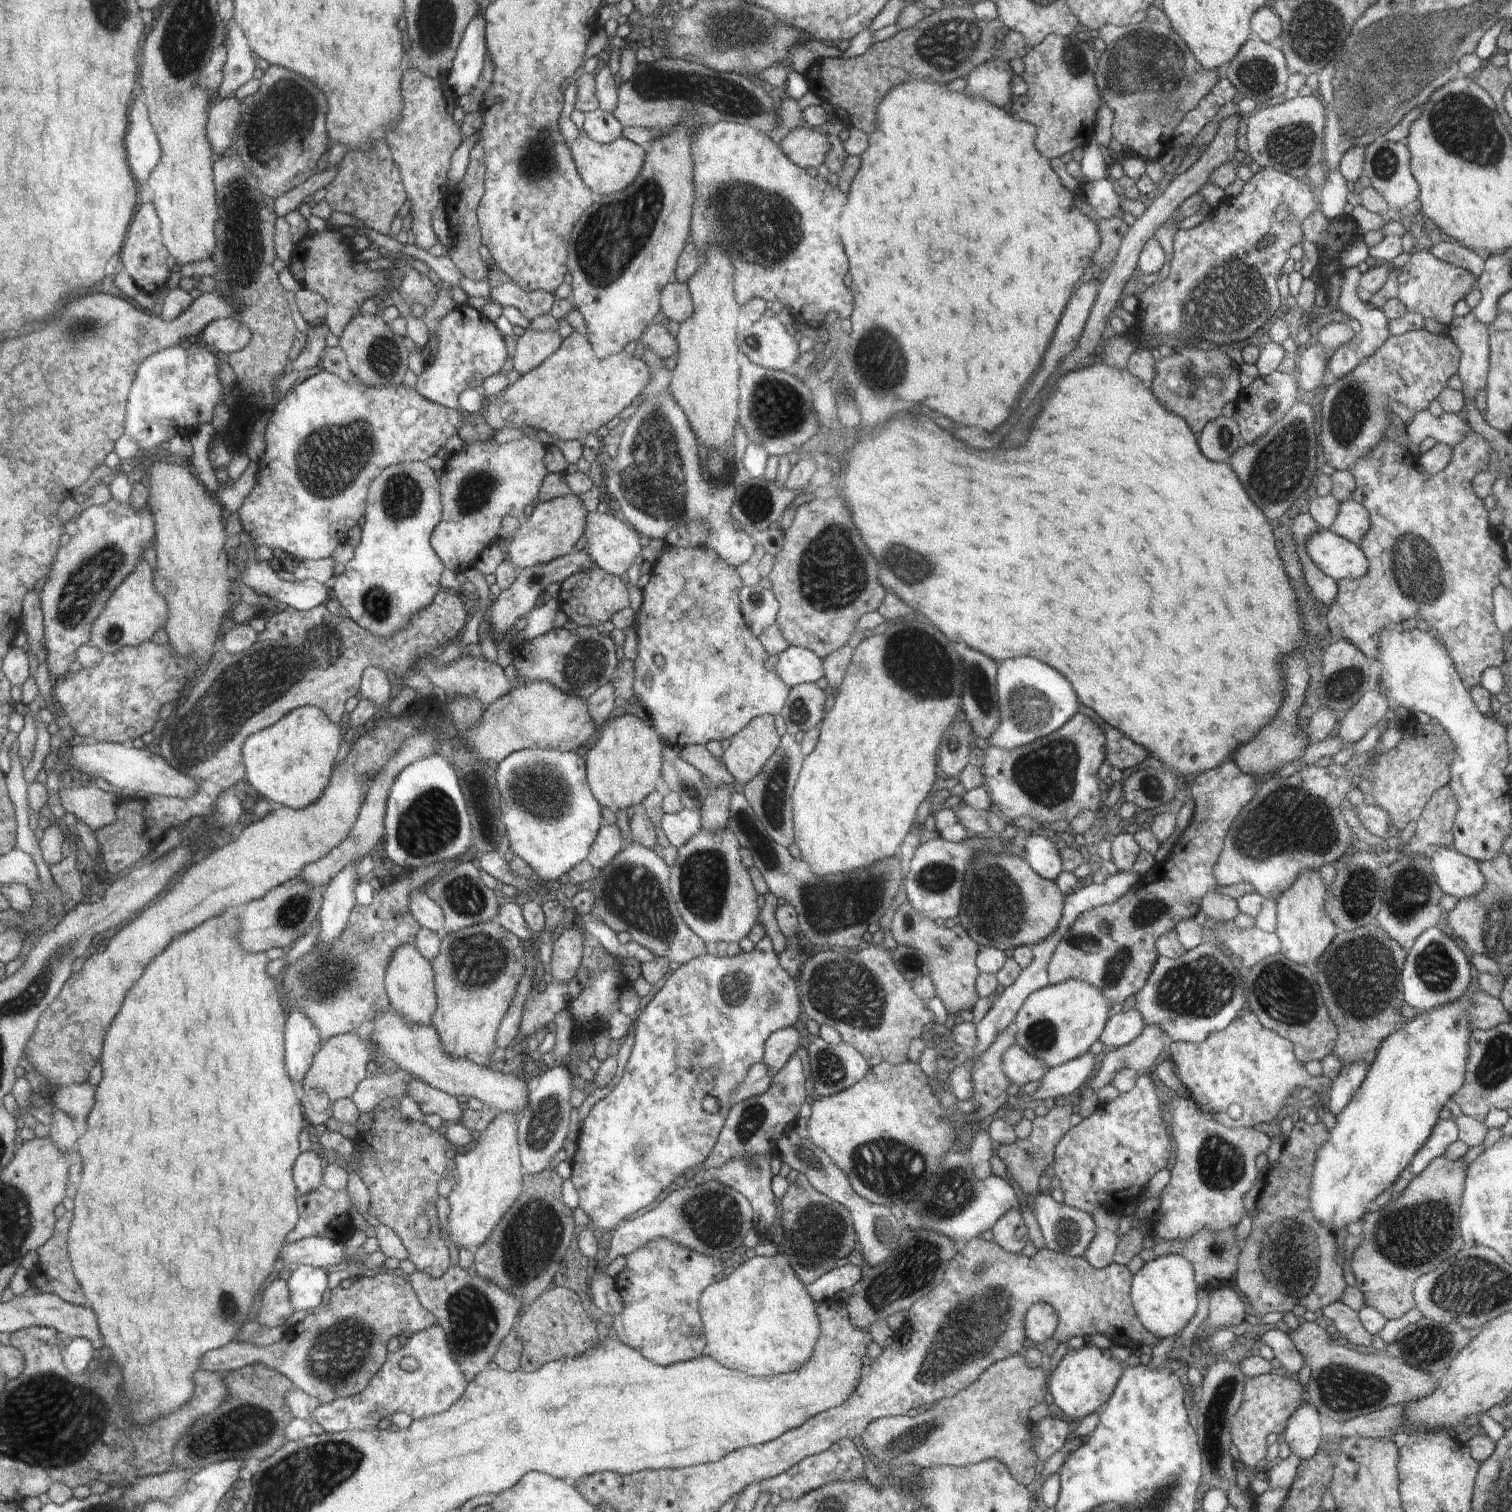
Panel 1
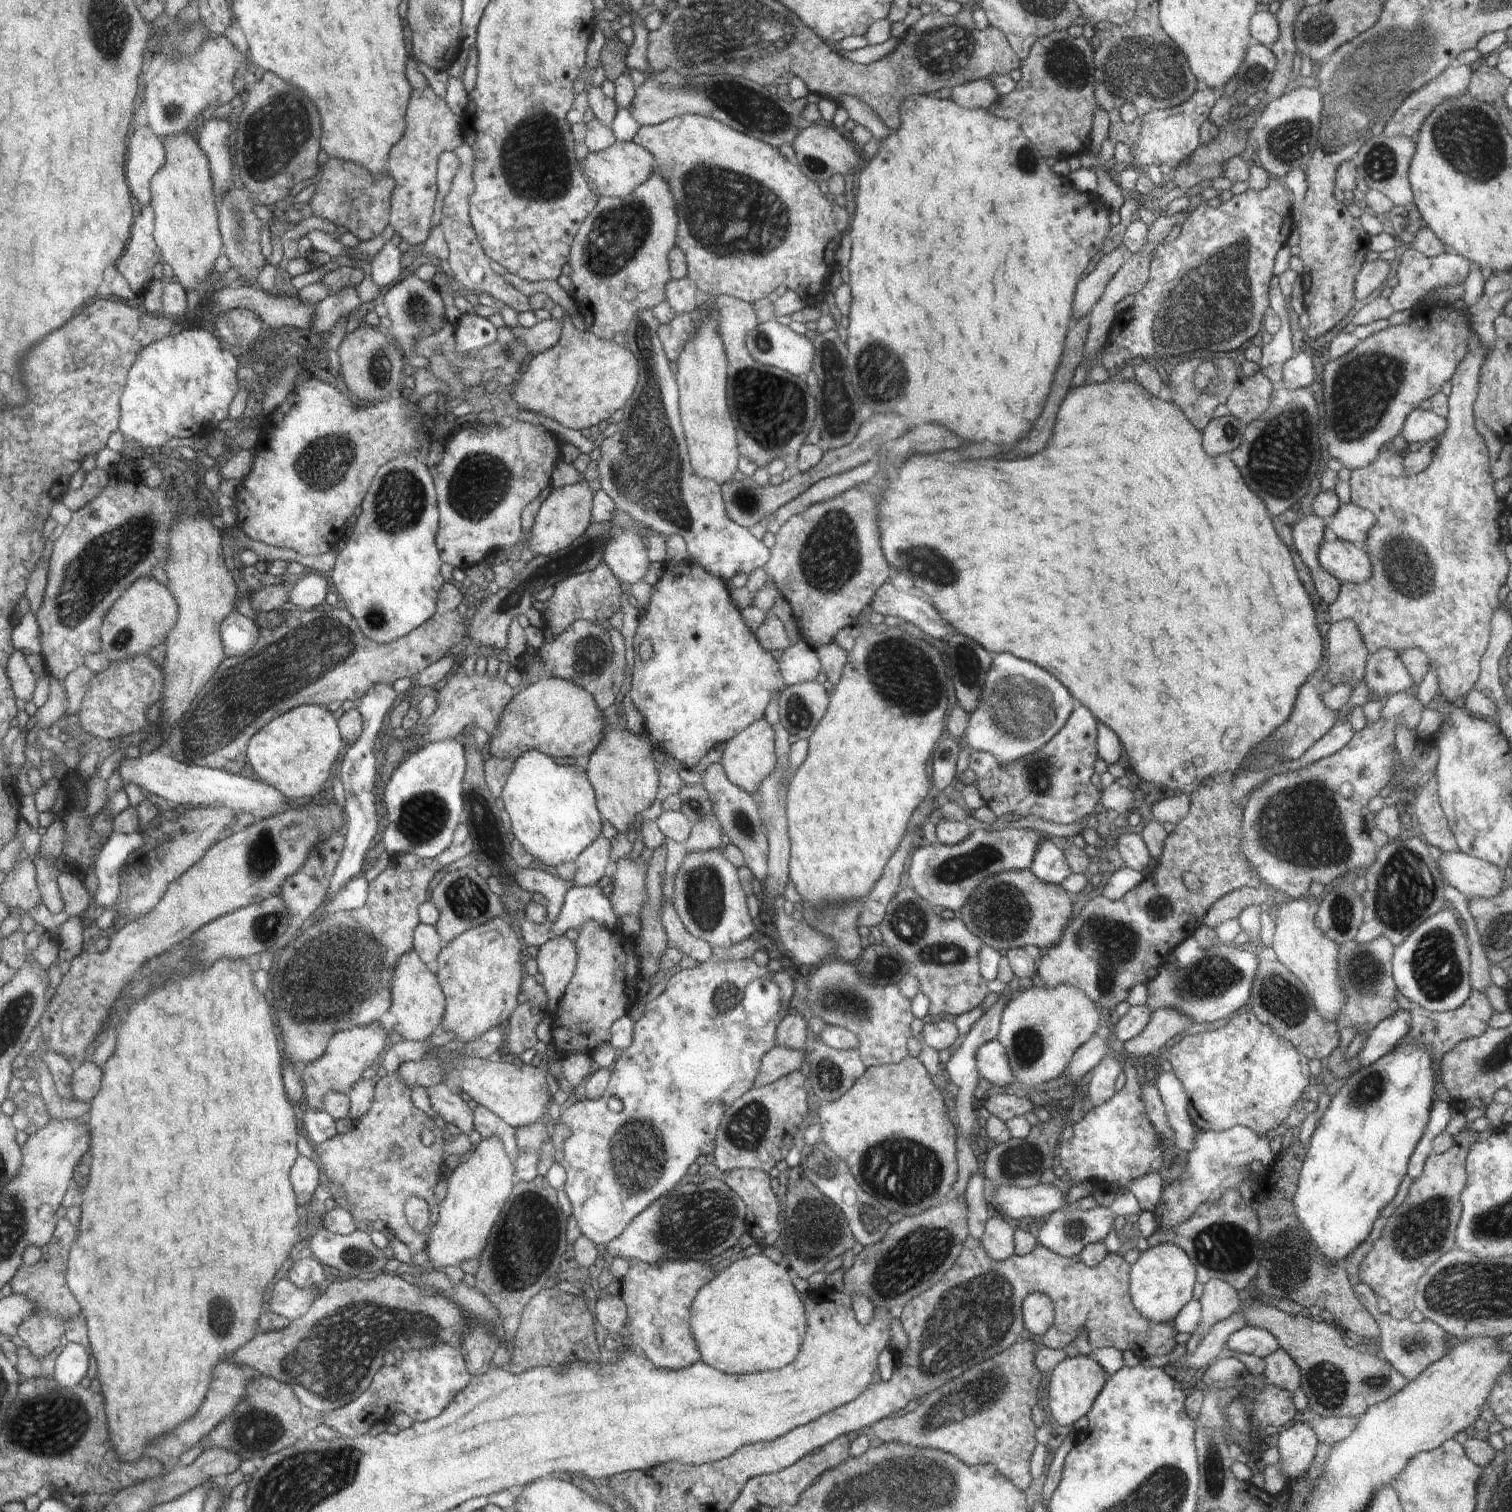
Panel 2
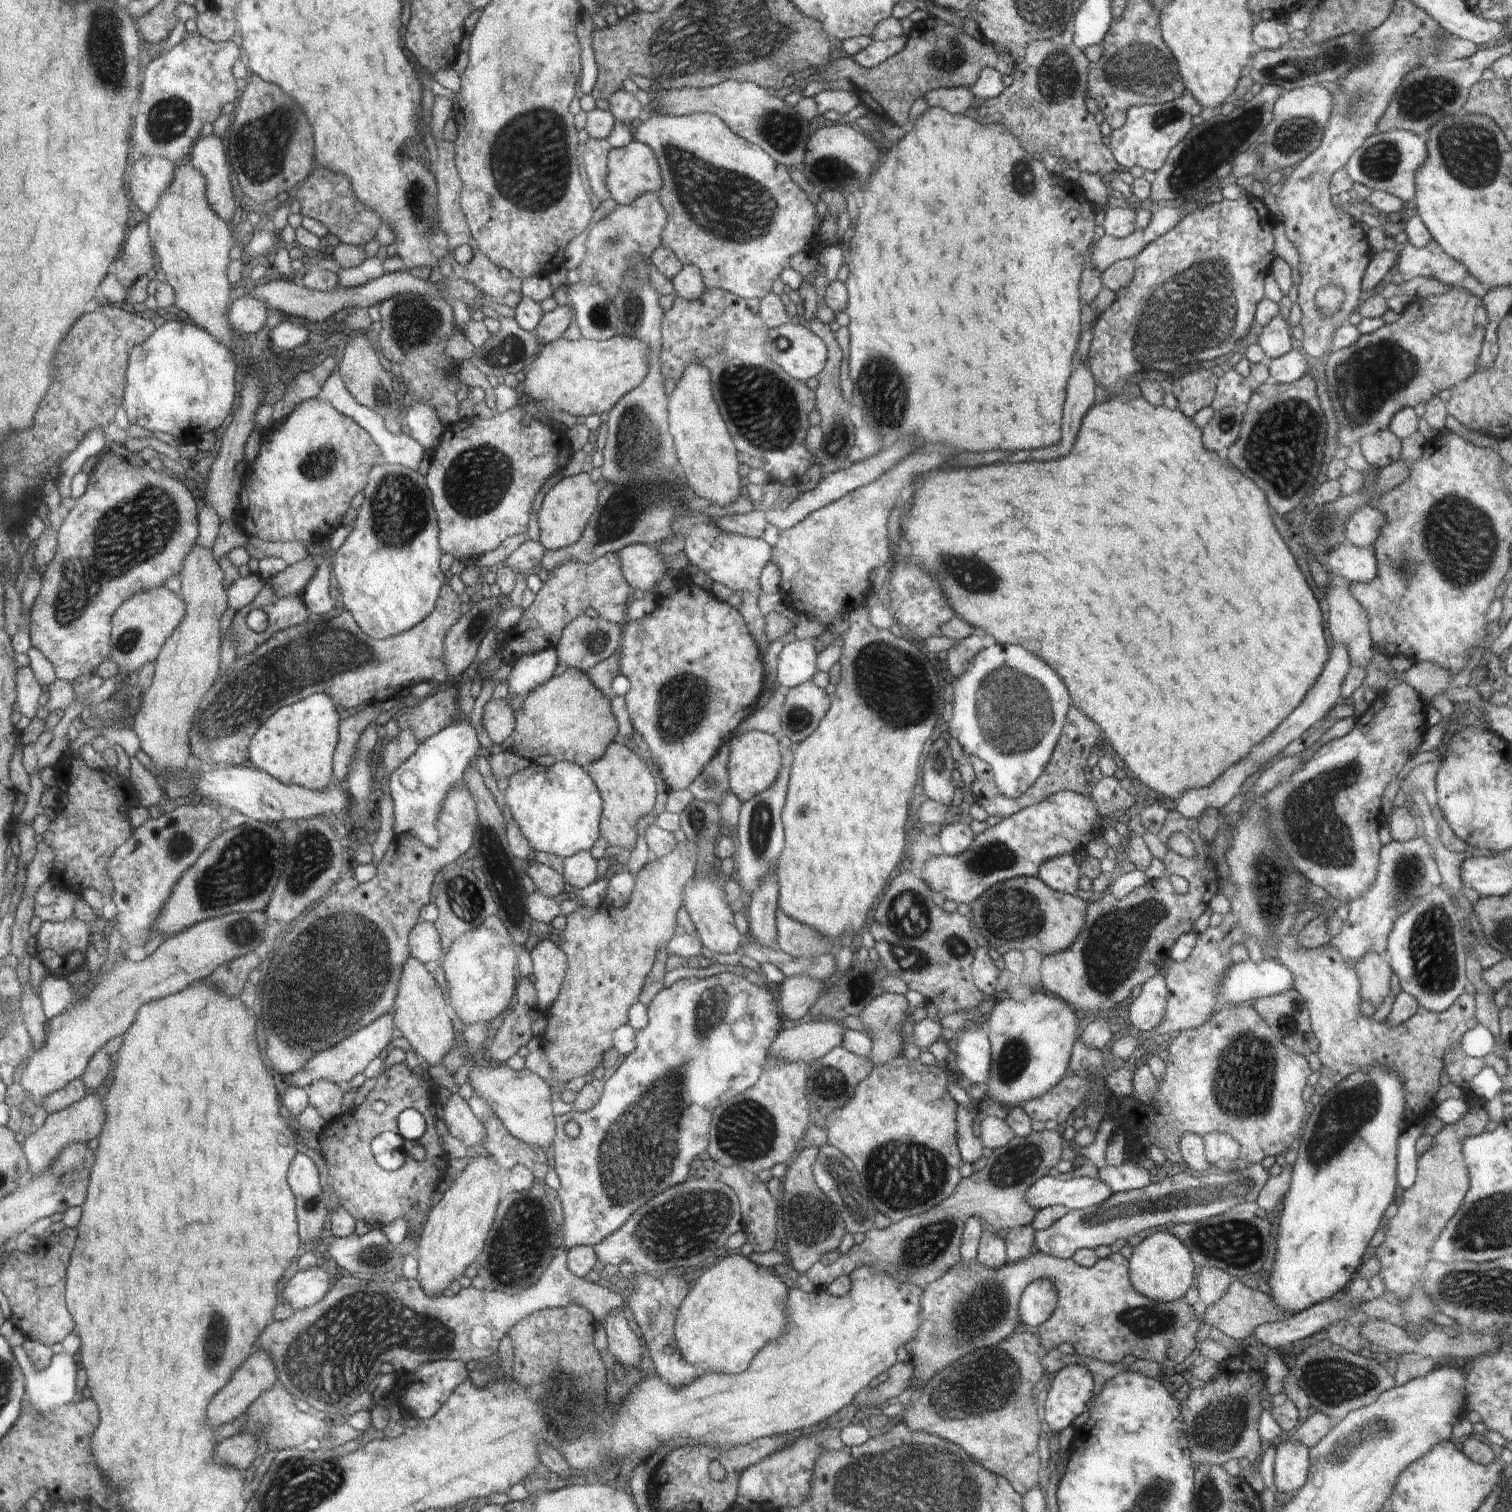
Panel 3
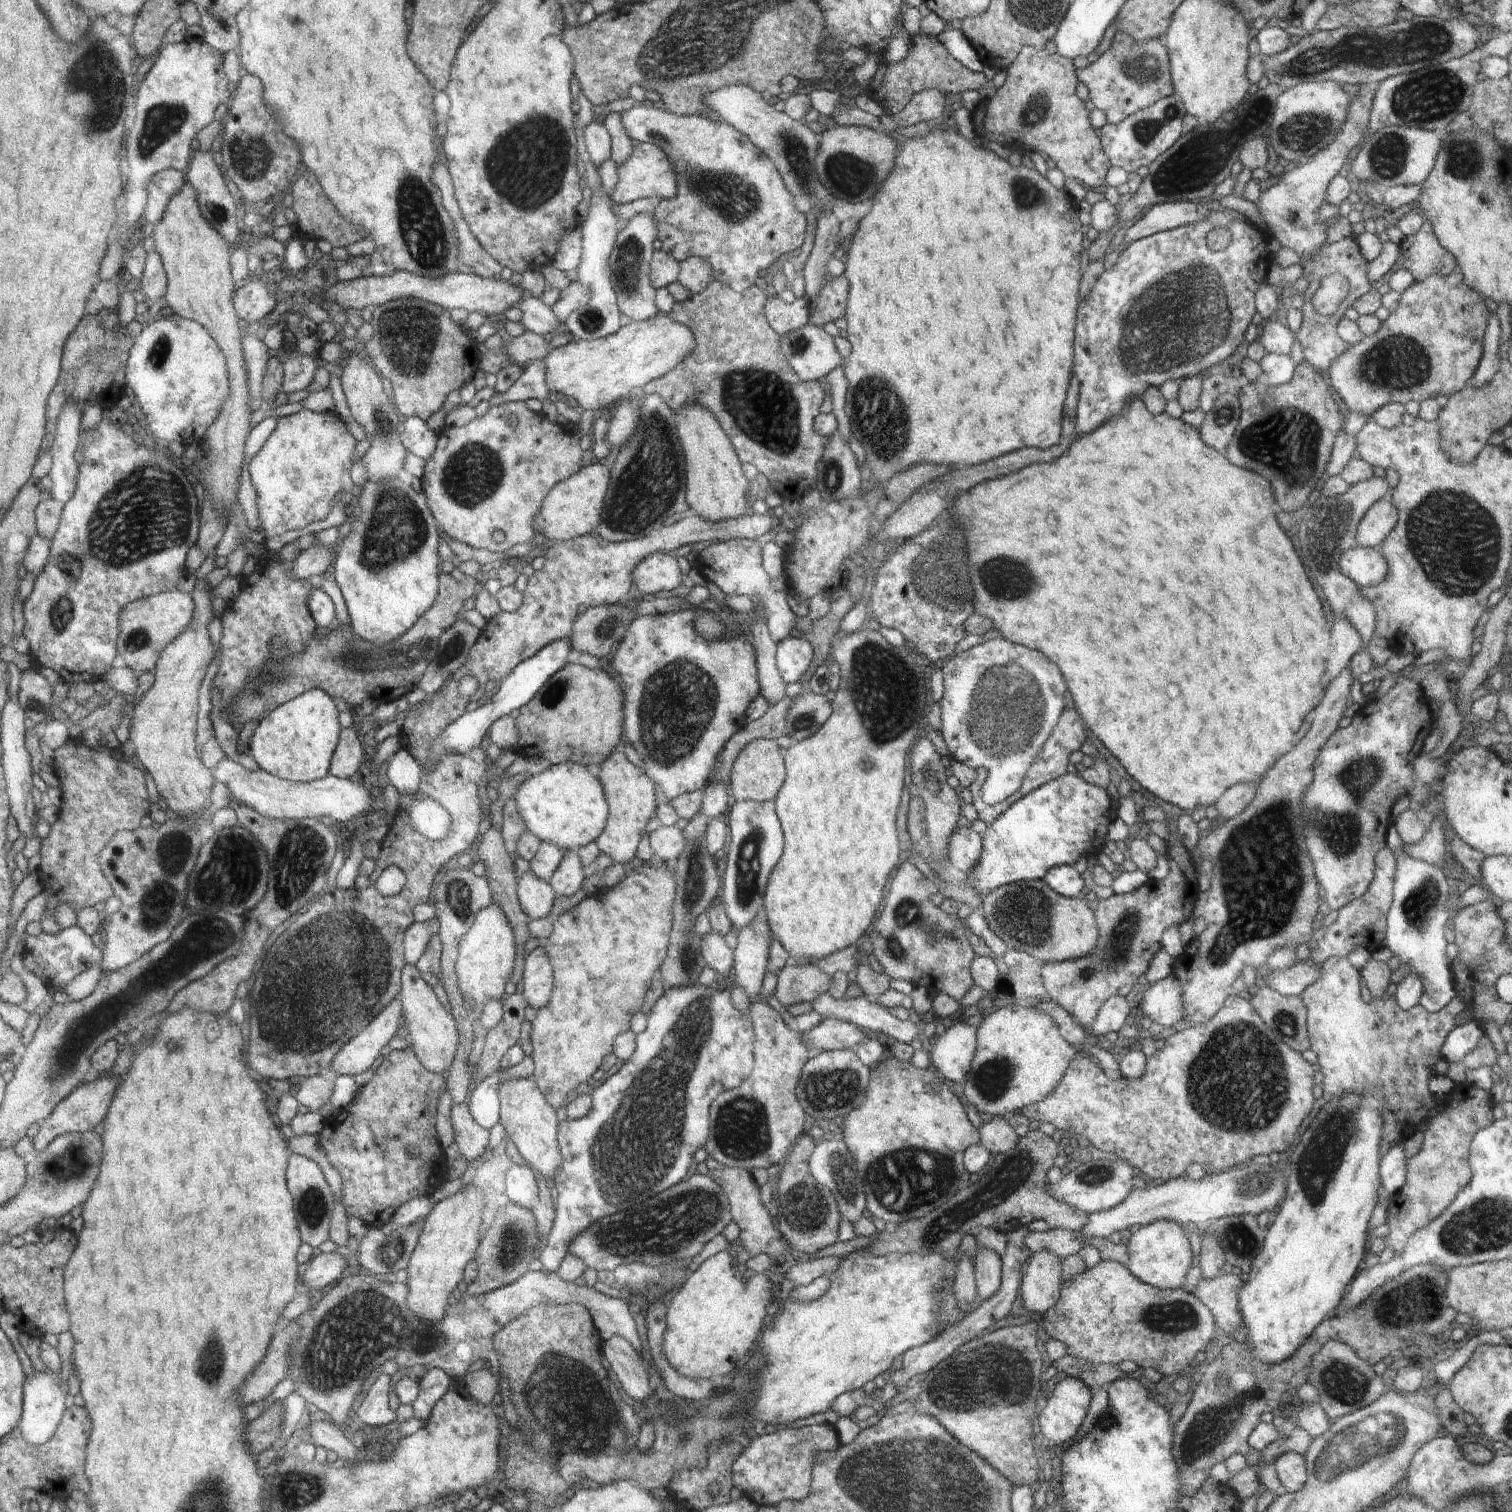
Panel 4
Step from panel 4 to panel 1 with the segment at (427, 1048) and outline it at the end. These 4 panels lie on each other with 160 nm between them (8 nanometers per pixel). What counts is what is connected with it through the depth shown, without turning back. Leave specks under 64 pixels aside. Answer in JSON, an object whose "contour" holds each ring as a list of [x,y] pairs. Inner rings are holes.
{"contour":[[[404,943],[395,948],[386,970],[386,993],[391,1006],[416,1024],[430,1025],[438,1008],[437,992],[434,992],[435,972],[432,972],[432,967],[415,945]]]}

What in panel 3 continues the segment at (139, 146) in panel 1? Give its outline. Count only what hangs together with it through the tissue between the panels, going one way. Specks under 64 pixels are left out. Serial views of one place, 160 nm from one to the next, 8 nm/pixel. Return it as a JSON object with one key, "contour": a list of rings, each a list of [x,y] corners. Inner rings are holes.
{"contour":[[[166,157],[135,158],[130,190],[136,205],[148,216],[159,207],[170,188],[175,165]]]}

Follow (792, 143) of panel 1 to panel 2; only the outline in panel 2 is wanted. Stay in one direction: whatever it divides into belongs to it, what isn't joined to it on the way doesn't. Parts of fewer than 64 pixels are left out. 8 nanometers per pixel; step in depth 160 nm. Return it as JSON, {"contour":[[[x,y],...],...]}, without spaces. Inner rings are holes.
{"contour":[[[810,124],[804,128],[798,138],[795,140],[793,148],[796,151],[794,161],[804,174],[816,184],[820,184],[823,180],[830,183],[834,176],[844,174],[846,170],[850,170],[852,166],[858,164],[860,156],[858,152],[850,146],[848,140],[844,140],[834,128],[828,128],[826,124]]]}

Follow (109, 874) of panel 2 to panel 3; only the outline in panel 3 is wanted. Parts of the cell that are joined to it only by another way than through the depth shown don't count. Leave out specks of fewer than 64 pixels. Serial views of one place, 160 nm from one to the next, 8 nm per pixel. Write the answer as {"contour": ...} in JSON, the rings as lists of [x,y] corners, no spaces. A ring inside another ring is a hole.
{"contour":[[[76,916],[65,921],[43,921],[38,933],[38,953],[36,956],[44,962],[47,970],[56,975],[69,977],[73,972],[86,966],[88,948],[95,940],[96,930],[93,922],[83,921]]]}

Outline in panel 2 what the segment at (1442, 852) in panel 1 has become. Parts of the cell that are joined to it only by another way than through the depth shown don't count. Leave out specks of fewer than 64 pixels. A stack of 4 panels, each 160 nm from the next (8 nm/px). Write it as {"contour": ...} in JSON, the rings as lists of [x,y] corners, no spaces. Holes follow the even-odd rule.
{"contour":[[[1461,851],[1443,854],[1439,868],[1448,885],[1467,898],[1498,896],[1505,882],[1505,874],[1496,864]]]}

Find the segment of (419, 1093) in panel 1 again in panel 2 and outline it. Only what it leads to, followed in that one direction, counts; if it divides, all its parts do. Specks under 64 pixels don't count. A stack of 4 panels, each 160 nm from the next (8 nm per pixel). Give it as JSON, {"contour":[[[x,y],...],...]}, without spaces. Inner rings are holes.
{"contour":[[[444,1083],[434,1084],[426,1089],[430,1106],[447,1124],[460,1129],[464,1135],[470,1135],[475,1129],[473,1111],[460,1094],[453,1094]]]}

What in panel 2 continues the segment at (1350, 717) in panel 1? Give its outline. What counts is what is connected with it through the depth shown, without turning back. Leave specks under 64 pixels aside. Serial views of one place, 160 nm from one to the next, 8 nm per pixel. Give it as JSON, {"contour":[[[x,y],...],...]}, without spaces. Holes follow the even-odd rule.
{"contour":[[[1380,650],[1370,653],[1365,666],[1366,686],[1374,692],[1374,698],[1385,700],[1399,691],[1413,691],[1415,682],[1396,650]],[[1348,718],[1340,720],[1337,724],[1334,724],[1332,729],[1326,732],[1316,744],[1312,744],[1312,746],[1298,758],[1300,768],[1303,769],[1322,758],[1331,756],[1334,752],[1338,752],[1344,744],[1350,742],[1350,738],[1352,738],[1354,734],[1354,729]]]}

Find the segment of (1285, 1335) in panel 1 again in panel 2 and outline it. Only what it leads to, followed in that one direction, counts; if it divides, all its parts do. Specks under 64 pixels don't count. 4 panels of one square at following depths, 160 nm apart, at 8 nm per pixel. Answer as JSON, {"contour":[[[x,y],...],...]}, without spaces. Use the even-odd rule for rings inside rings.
{"contour":[[[1282,1348],[1262,1359],[1266,1363],[1266,1382],[1293,1395],[1301,1384],[1301,1375],[1294,1360]]]}

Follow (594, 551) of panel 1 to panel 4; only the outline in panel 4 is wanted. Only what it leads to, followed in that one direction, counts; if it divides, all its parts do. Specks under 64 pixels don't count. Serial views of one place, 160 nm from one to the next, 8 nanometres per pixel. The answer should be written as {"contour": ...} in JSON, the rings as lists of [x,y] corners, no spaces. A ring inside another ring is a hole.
{"contour":[[[653,552],[634,568],[636,588],[646,595],[678,588],[681,584],[680,576],[677,558],[665,552]]]}

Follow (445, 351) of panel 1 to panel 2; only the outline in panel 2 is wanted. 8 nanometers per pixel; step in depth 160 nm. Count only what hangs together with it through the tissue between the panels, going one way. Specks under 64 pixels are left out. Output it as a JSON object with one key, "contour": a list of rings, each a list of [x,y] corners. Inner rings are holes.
{"contour":[[[462,315],[453,326],[452,339],[454,349],[461,356],[468,356],[486,344],[496,340],[496,328],[478,315]]]}

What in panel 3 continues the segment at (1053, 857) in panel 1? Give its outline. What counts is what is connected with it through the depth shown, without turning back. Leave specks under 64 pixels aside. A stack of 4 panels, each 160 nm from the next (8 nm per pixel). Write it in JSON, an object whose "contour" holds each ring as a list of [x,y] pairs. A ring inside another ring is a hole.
{"contour":[[[1068,853],[1047,860],[1040,866],[1038,877],[1053,889],[1074,895],[1078,888],[1078,880],[1080,880],[1080,870],[1078,870],[1072,854]]]}

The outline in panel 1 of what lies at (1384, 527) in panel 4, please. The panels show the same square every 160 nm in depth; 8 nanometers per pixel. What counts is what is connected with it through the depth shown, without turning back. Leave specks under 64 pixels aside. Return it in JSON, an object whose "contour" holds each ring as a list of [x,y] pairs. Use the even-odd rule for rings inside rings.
{"contour":[[[1350,498],[1340,503],[1331,531],[1358,544],[1370,528],[1370,523],[1370,517],[1364,505]]]}

